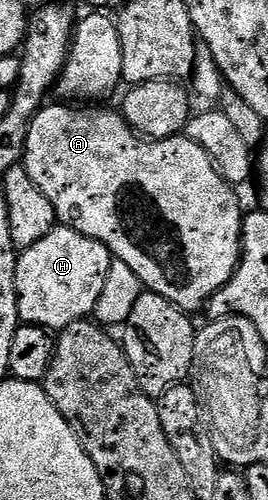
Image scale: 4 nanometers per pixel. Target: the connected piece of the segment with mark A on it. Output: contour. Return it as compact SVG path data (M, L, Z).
M71 103L51 104L44 104L39 114L32 119L27 132L27 147L23 151L21 163L29 171L29 179L33 179L33 183L37 183L37 187L41 187L41 191L45 191L45 199L49 199L49 203L53 203L56 218L66 228L75 229L81 235L97 239L102 245L105 245L112 258L125 263L137 275L144 290L169 299L169 303L173 303L188 315L195 315L198 309L200 312L210 301L211 296L217 291L221 291L221 287L225 287L225 283L229 283L229 279L237 271L243 255L245 209L239 206L239 197L235 194L238 192L220 175L214 159L207 154L205 147L193 143L193 139L189 139L185 135L166 137L160 141L144 139L128 125L122 112L115 110L114 113L111 109L74 109L76 106Z

